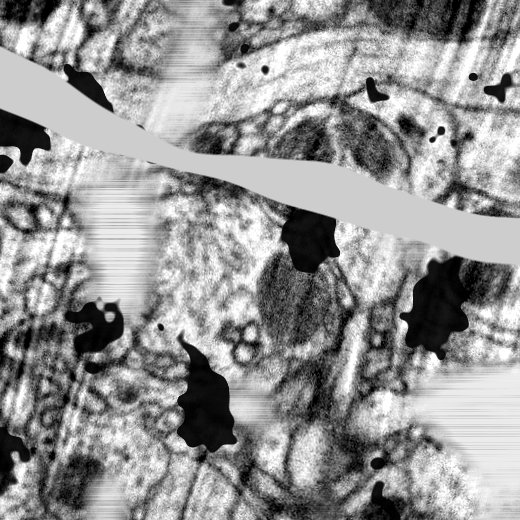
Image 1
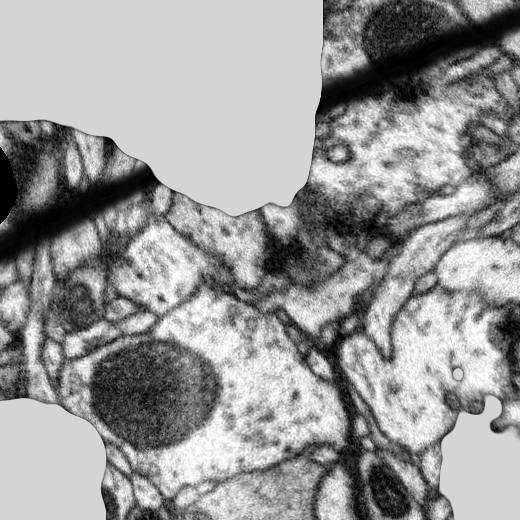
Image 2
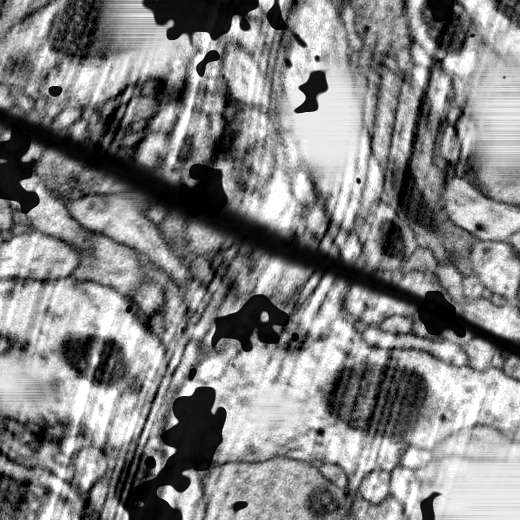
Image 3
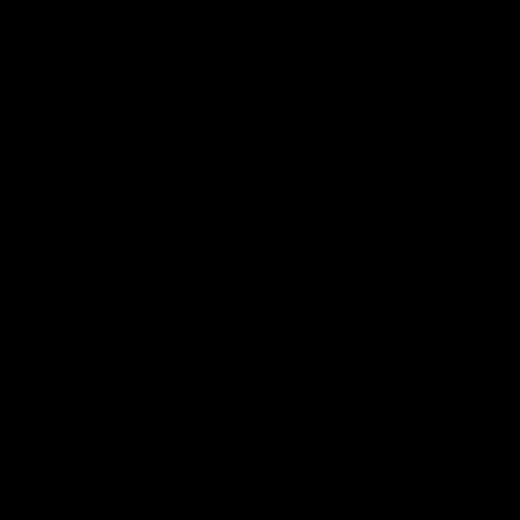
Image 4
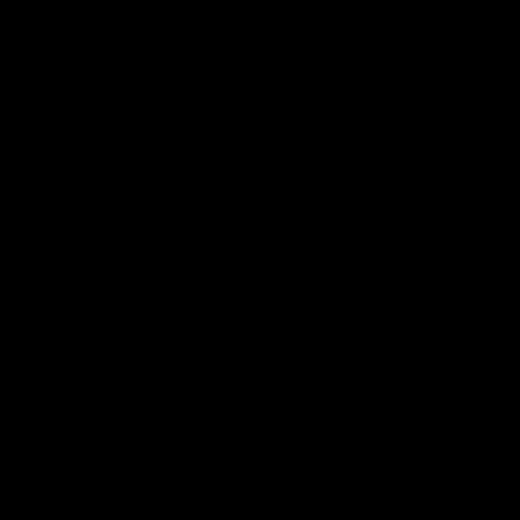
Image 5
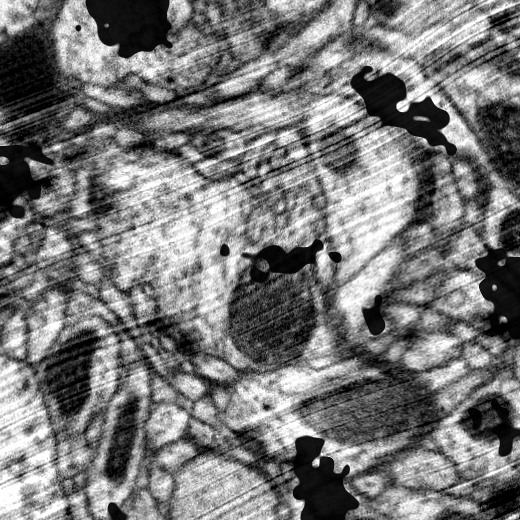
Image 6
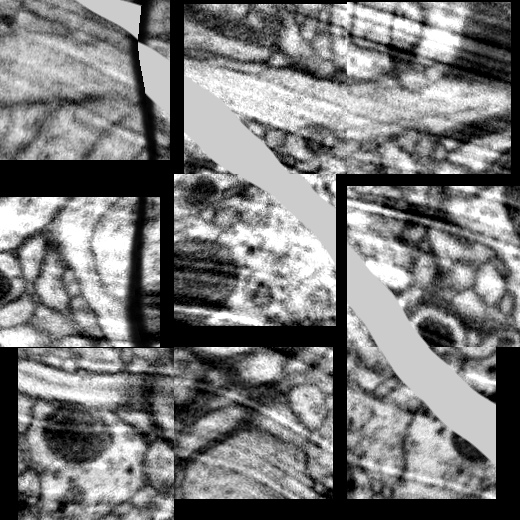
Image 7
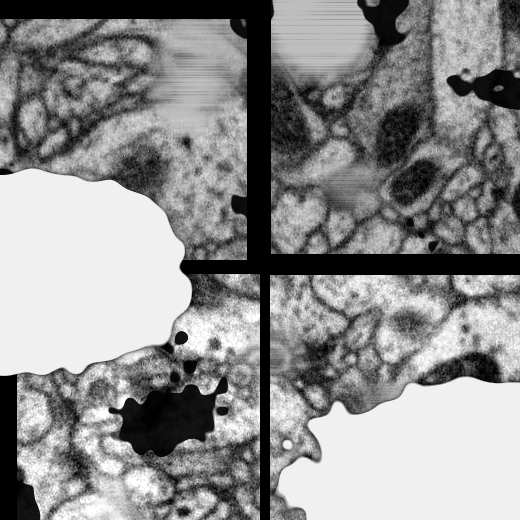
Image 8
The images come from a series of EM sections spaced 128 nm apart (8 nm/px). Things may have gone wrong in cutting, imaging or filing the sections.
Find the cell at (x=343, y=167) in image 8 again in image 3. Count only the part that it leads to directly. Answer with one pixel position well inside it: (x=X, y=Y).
(x=487, y=221)

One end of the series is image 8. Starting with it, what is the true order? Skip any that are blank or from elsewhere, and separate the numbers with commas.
8, 3, 2, 6, 7, 1

